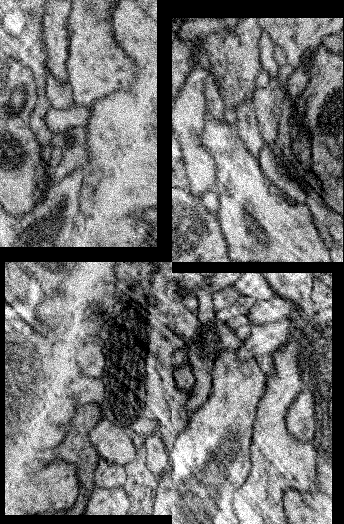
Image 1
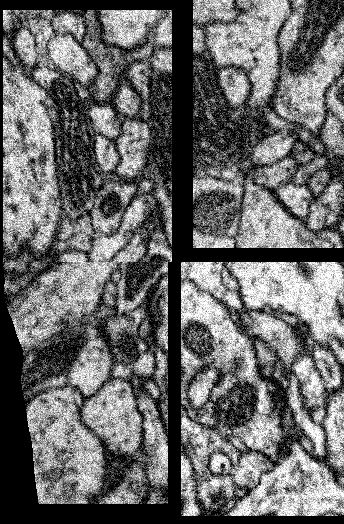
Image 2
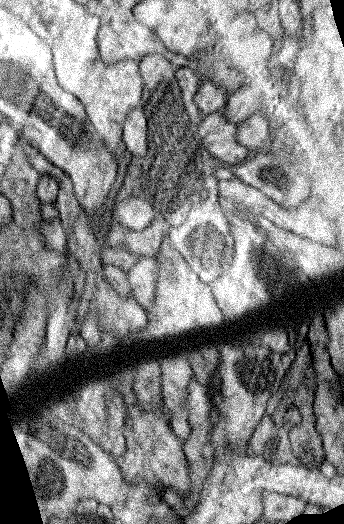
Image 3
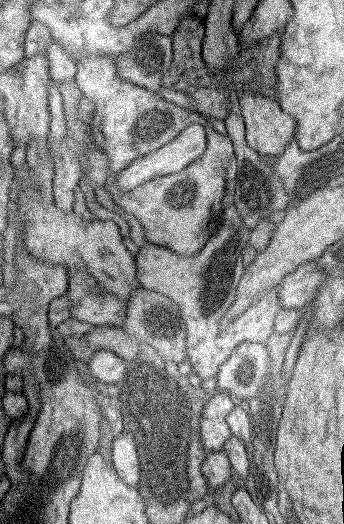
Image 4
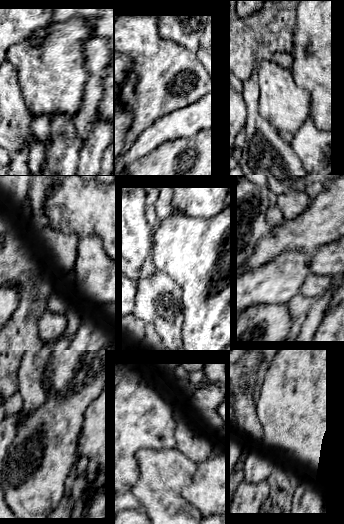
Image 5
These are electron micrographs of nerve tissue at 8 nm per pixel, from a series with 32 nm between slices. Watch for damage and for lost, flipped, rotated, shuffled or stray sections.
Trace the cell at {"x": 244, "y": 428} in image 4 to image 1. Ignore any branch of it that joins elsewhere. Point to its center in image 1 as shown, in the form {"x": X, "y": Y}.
{"x": 92, "y": 357}

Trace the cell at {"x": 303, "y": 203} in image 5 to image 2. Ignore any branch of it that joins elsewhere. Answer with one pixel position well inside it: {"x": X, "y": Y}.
{"x": 109, "y": 294}

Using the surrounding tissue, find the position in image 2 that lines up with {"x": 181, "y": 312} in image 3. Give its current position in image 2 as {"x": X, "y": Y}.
{"x": 276, "y": 243}

